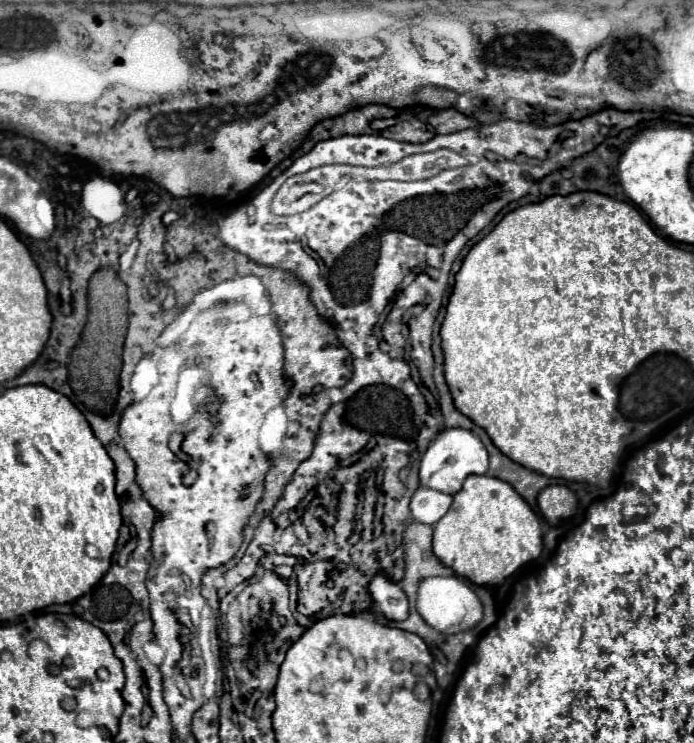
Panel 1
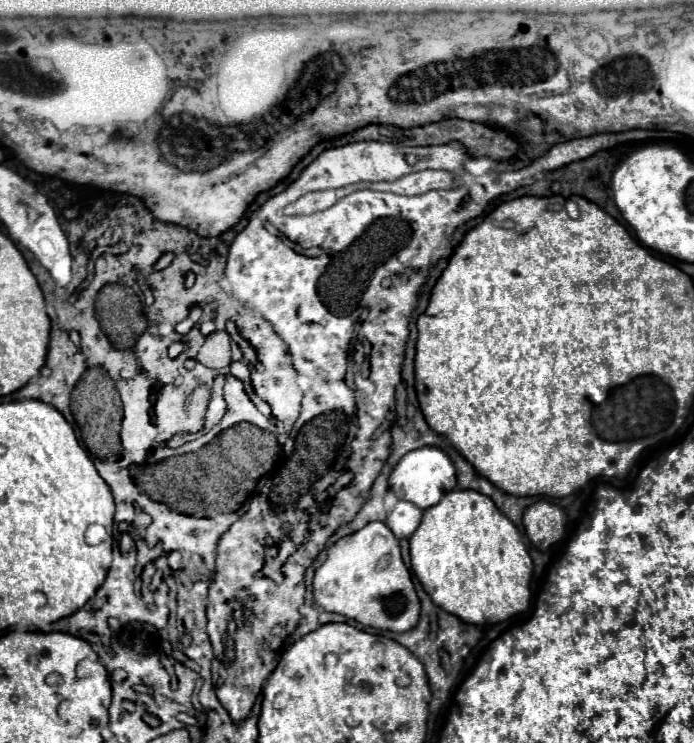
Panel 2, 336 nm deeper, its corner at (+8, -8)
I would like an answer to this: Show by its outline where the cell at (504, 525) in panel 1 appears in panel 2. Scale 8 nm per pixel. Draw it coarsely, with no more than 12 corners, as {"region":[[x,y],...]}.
{"region":[[451,490],[411,566],[477,626],[527,610],[533,562],[489,496]]}

